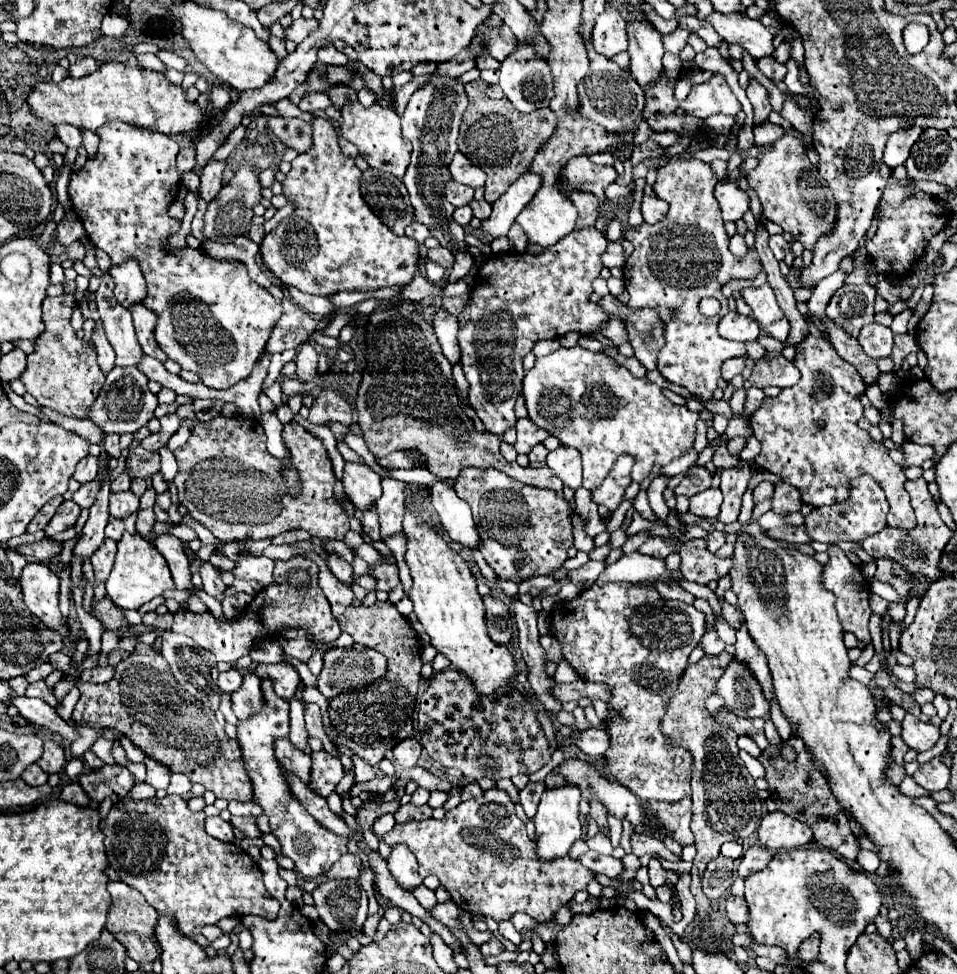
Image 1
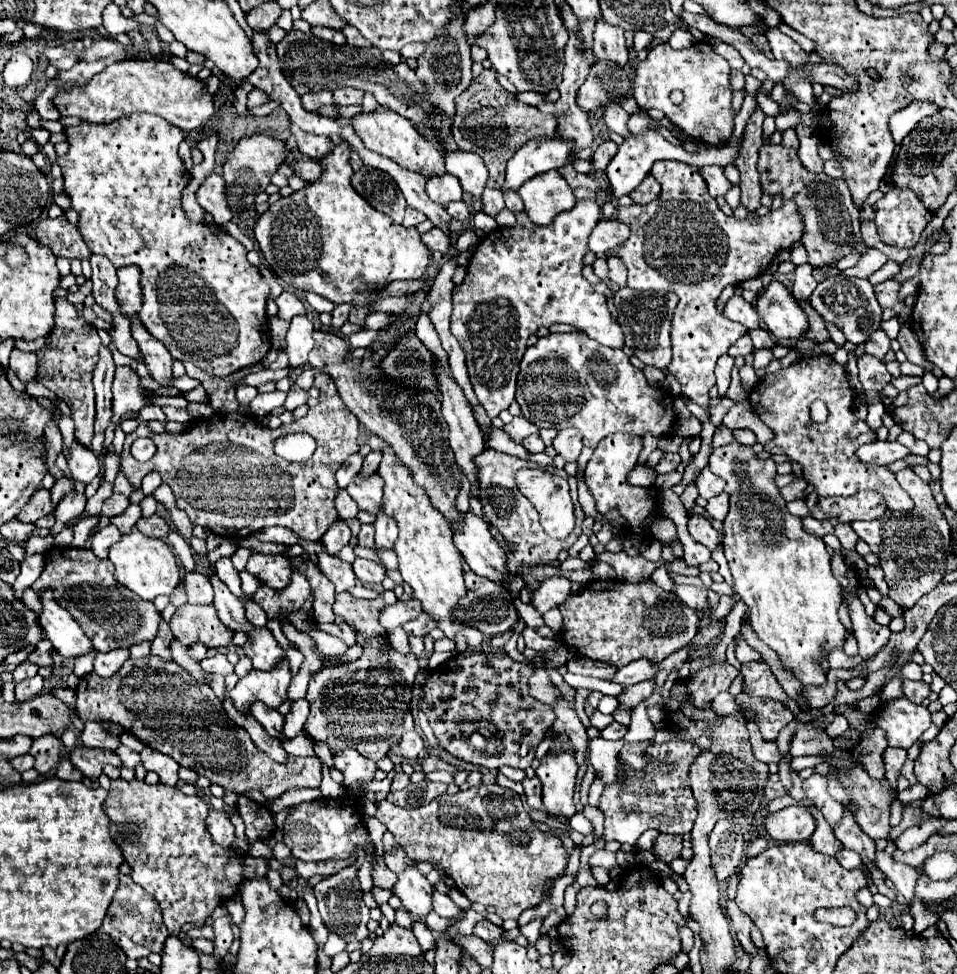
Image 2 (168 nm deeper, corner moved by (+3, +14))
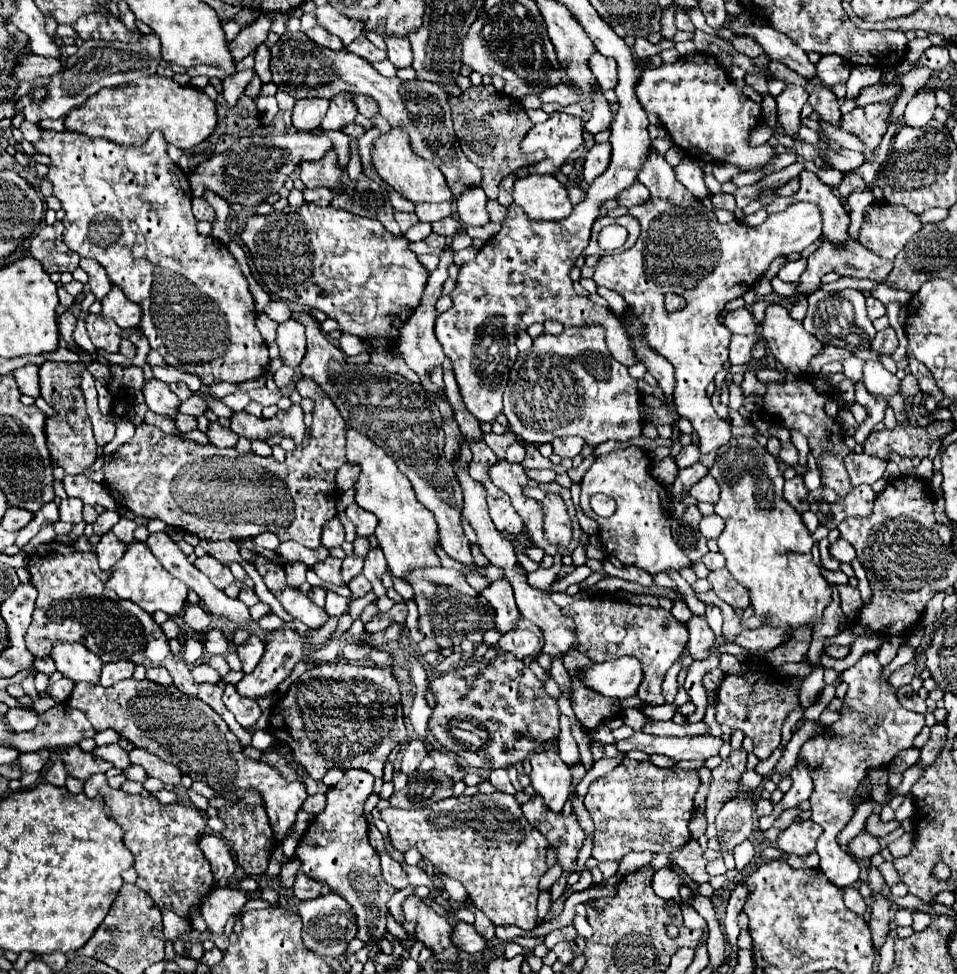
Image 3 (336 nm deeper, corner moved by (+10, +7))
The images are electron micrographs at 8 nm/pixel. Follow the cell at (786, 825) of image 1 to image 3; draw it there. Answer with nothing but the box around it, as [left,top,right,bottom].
[776,821,822,855]

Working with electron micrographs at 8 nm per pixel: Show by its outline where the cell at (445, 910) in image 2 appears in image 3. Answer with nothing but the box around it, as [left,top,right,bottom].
[452,921,492,955]

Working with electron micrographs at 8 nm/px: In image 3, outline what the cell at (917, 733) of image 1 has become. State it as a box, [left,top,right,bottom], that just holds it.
[798,653,924,887]

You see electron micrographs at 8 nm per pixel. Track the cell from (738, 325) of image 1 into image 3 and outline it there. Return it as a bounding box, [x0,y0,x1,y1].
[724,307,756,335]

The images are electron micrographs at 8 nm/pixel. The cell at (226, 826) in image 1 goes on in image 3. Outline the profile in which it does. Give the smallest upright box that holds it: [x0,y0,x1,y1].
[198,835,236,887]

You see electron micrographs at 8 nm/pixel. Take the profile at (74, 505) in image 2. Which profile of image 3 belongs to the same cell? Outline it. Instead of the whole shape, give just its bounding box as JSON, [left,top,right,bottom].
[60,497,82,523]

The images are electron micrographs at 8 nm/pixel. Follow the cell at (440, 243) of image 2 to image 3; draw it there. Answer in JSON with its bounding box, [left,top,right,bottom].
[410,235,446,255]

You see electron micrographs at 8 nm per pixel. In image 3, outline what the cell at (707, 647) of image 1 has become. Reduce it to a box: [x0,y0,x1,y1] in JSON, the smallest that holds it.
[705,605,722,637]

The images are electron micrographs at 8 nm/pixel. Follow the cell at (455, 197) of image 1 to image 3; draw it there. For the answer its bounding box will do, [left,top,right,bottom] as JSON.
[414,203,452,223]

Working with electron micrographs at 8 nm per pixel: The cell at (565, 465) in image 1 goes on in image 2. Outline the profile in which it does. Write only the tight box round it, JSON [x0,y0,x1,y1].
[553,430,583,462]

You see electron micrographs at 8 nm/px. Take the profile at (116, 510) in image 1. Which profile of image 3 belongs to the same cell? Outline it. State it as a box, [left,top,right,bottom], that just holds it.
[92,511,120,535]

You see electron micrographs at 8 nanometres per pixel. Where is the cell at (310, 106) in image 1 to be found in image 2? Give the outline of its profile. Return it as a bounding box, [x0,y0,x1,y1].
[301,90,333,112]

